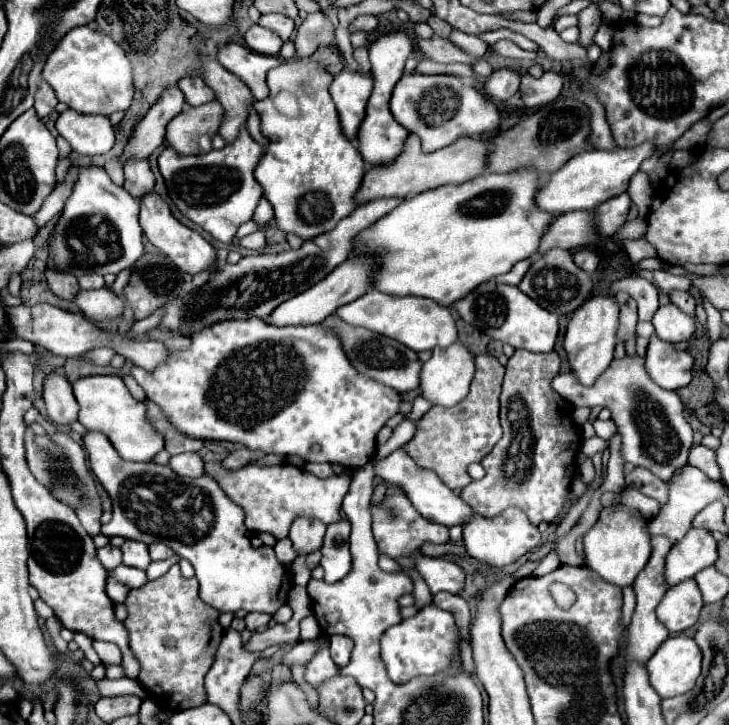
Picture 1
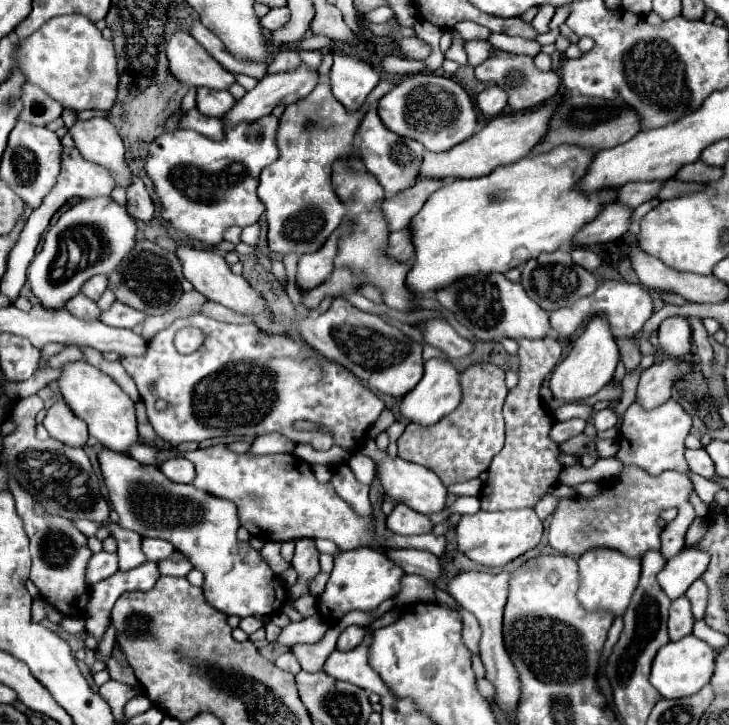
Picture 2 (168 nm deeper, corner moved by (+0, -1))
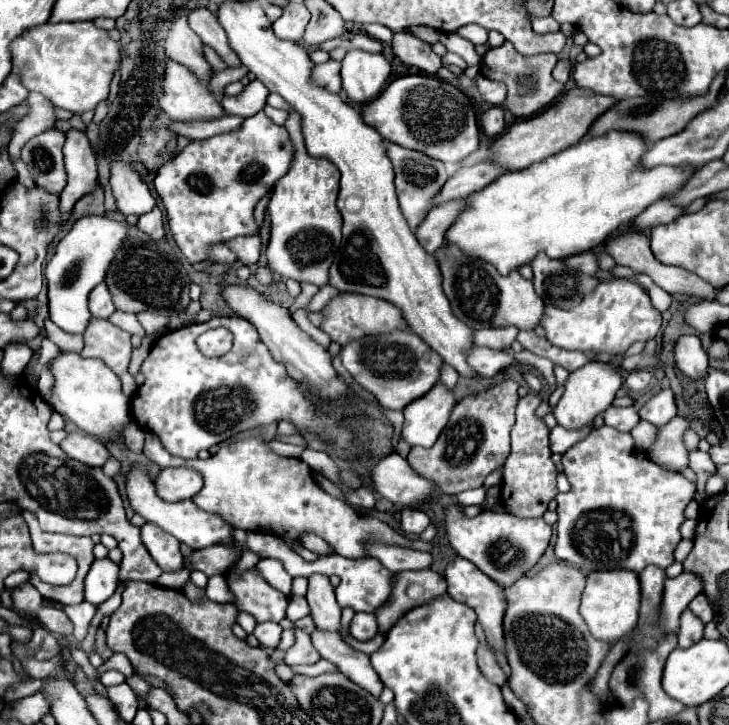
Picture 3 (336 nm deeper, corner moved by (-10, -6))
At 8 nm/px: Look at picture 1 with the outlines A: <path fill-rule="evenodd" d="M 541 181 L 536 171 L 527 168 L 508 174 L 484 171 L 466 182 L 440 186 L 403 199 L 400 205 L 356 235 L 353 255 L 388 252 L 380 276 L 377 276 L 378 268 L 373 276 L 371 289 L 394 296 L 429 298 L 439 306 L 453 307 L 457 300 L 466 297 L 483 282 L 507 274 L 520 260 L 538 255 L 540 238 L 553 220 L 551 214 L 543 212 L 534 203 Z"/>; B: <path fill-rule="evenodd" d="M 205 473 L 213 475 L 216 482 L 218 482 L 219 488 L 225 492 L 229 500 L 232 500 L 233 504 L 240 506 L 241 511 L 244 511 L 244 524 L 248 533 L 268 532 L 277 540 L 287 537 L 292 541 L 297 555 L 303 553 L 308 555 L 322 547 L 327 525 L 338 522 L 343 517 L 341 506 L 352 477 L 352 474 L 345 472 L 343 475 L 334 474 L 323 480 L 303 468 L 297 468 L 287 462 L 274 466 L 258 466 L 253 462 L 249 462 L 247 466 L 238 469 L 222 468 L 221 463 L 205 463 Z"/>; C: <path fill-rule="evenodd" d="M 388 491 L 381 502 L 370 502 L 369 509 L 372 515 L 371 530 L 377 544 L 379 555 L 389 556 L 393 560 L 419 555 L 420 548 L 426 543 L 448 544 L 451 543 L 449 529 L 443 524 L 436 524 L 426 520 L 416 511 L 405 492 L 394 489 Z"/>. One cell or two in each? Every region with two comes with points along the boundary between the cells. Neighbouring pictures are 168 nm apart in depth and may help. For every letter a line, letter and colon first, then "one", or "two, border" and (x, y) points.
A: one
B: two, border (326, 525), (316, 517), (298, 515), (291, 522), (287, 536)
C: one

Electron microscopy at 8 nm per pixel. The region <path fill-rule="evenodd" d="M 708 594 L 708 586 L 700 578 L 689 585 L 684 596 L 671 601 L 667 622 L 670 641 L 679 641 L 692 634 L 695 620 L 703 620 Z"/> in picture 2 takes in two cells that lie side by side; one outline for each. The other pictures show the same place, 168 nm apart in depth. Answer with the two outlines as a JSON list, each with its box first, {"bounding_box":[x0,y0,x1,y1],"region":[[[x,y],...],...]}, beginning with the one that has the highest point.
[{"bounding_box":[684,578,708,620],"region":[[[700,578],[697,581],[693,581],[692,585],[689,585],[684,596],[691,603],[691,610],[694,616],[694,620],[703,620],[708,603],[708,586]]]},{"bounding_box":[667,596,694,641],"region":[[[681,596],[675,601],[671,601],[667,622],[670,641],[679,641],[686,635],[691,635],[694,623],[691,603],[686,599],[686,596]]]}]

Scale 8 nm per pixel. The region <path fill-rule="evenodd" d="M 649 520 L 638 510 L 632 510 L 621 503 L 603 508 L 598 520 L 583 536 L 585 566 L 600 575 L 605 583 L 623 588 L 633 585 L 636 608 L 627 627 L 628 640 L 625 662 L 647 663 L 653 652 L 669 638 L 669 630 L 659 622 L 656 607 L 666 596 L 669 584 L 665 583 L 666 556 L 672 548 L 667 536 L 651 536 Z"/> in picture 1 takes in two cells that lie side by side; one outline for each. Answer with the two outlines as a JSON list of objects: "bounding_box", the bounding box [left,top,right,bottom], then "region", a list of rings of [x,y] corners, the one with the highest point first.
[{"bounding_box":[583,503,652,588],"region":[[[621,503],[603,508],[598,520],[583,536],[585,566],[600,575],[605,583],[623,588],[633,585],[652,553],[649,520],[638,510],[632,510]]]},{"bounding_box":[625,536,672,663],"region":[[[651,536],[652,553],[650,559],[644,569],[641,570],[636,579],[634,579],[633,587],[636,597],[636,608],[627,627],[628,640],[626,644],[627,655],[625,656],[625,662],[637,661],[640,663],[647,663],[653,652],[658,650],[658,647],[662,645],[665,640],[669,638],[669,630],[659,622],[656,616],[656,607],[660,604],[660,601],[666,596],[668,592],[669,584],[665,583],[665,564],[666,556],[672,548],[672,542],[667,536]]]}]

